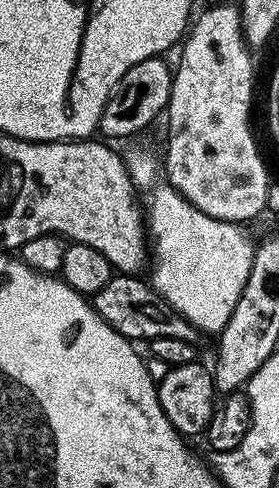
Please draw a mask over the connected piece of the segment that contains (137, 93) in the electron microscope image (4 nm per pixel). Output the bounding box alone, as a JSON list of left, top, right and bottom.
[98,56,173,139]

